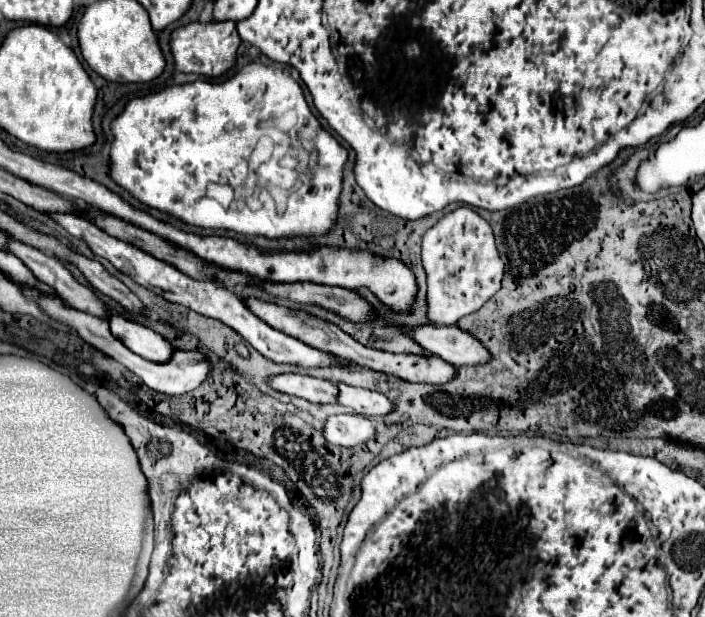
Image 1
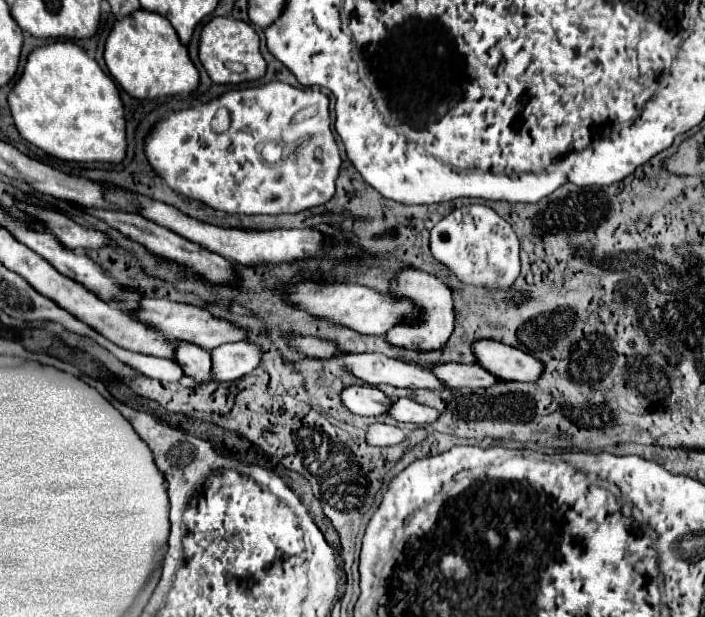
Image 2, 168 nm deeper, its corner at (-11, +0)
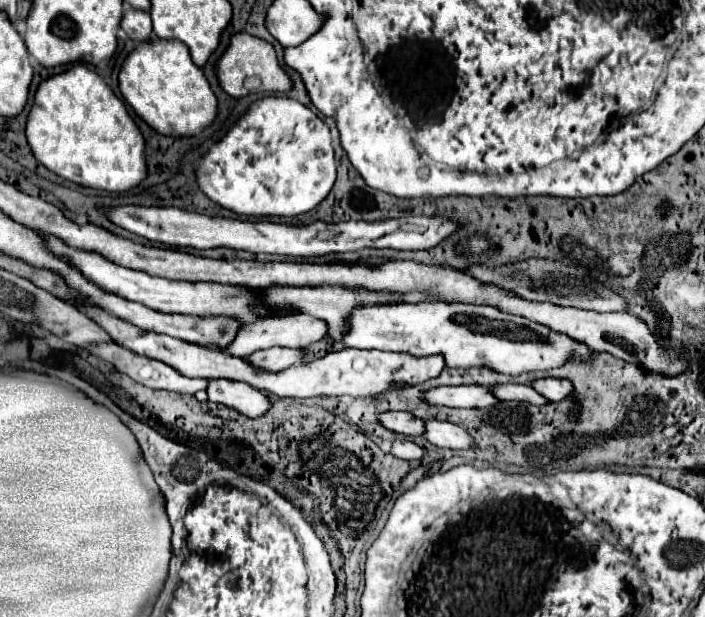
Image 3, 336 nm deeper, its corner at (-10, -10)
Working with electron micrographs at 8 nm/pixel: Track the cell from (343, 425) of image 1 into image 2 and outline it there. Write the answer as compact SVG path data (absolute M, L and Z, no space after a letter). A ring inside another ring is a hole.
M369 424L365 430L365 440L371 446L393 446L405 440L405 434L397 426L389 424Z

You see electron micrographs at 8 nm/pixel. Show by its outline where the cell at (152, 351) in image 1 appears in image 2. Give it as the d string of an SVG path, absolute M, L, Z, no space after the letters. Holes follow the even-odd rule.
M177 340L175 342L175 362L183 368L185 374L193 376L197 382L211 382L213 380L211 374L209 374L209 370L211 370L211 354L207 350L203 350L203 348L195 346L195 344L187 344L185 340Z

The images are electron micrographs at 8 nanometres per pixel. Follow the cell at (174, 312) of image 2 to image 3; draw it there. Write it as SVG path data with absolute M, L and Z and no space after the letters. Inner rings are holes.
M302 314L302 316L294 316L294 318L266 318L266 320L258 320L258 322L252 322L252 324L246 324L234 338L234 342L224 348L224 352L228 354L234 354L234 356L250 356L252 352L256 350L262 350L262 348L272 348L272 346L288 346L288 348L304 348L308 344L314 344L322 338L328 336L328 324L314 318L314 316L308 316L308 314Z

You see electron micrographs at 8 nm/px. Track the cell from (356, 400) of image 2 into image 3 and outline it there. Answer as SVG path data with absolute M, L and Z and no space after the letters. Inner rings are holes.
M386 412L386 414L378 414L382 426L386 426L388 430L396 432L396 434L404 434L404 436L424 436L426 432L426 424L424 420L416 418L410 412Z

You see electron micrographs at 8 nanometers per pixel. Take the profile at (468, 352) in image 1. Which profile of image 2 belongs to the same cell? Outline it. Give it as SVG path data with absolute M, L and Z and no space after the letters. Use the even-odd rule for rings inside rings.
M475 340L471 350L477 358L477 364L499 376L501 380L537 380L543 372L543 364L533 356L511 348L497 340Z

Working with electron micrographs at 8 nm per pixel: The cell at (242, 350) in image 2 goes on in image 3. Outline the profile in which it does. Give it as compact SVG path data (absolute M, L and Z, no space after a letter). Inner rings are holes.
M268 348L268 350L256 350L252 356L248 356L248 362L262 368L262 370L284 370L292 364L298 364L304 358L304 350L294 348Z

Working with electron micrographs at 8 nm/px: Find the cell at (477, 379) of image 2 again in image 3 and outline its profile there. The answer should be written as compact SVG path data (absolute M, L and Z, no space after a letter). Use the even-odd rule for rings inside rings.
M500 384L500 386L492 386L490 388L498 398L502 400L518 400L518 402L528 402L534 406L544 406L548 404L548 400L538 394L532 386L522 386L522 384Z

